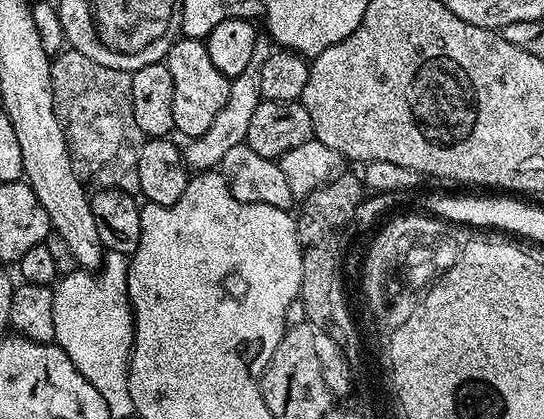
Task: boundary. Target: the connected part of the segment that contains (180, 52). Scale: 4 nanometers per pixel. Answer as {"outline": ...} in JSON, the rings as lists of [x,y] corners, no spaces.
{"outline":[[[177,37],[178,40],[168,50],[166,65],[170,68],[170,80],[174,80],[174,124],[175,133],[184,134],[185,139],[197,138],[210,128],[214,116],[226,108],[230,96],[231,81],[210,60],[207,45],[199,38]]]}

